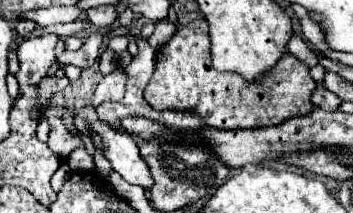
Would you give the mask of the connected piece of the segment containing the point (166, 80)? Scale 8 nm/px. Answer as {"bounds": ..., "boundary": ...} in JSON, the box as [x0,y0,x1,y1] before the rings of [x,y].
{"bounds":[145,19,315,131],"boundary":[[[197,19],[179,27],[171,41],[157,51],[155,73],[145,89],[145,99],[151,107],[159,109],[195,111],[203,117],[205,125],[213,129],[237,131],[271,127],[291,117],[311,113],[311,91],[315,87],[309,67],[291,53],[285,53],[271,71],[255,81],[247,81],[239,73],[215,71],[209,51],[209,25],[205,19]]]}

